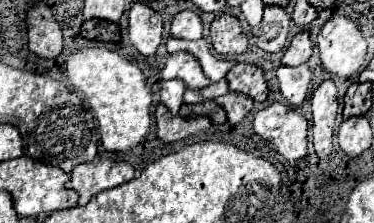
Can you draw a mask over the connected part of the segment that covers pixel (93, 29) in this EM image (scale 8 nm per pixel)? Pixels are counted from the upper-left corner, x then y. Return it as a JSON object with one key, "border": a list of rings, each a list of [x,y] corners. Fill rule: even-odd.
{"border":[[[89,19],[89,21],[83,21],[83,25],[81,25],[81,35],[83,35],[85,39],[119,43],[119,25],[117,25],[117,23],[111,23],[111,21]]]}

